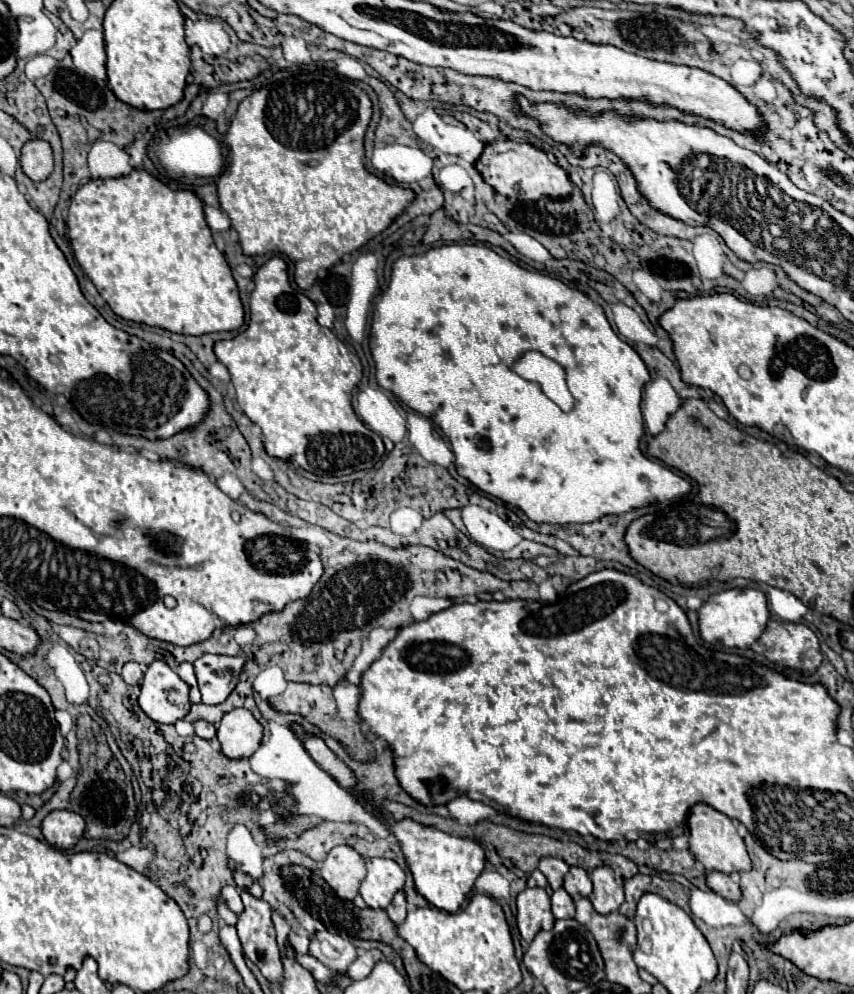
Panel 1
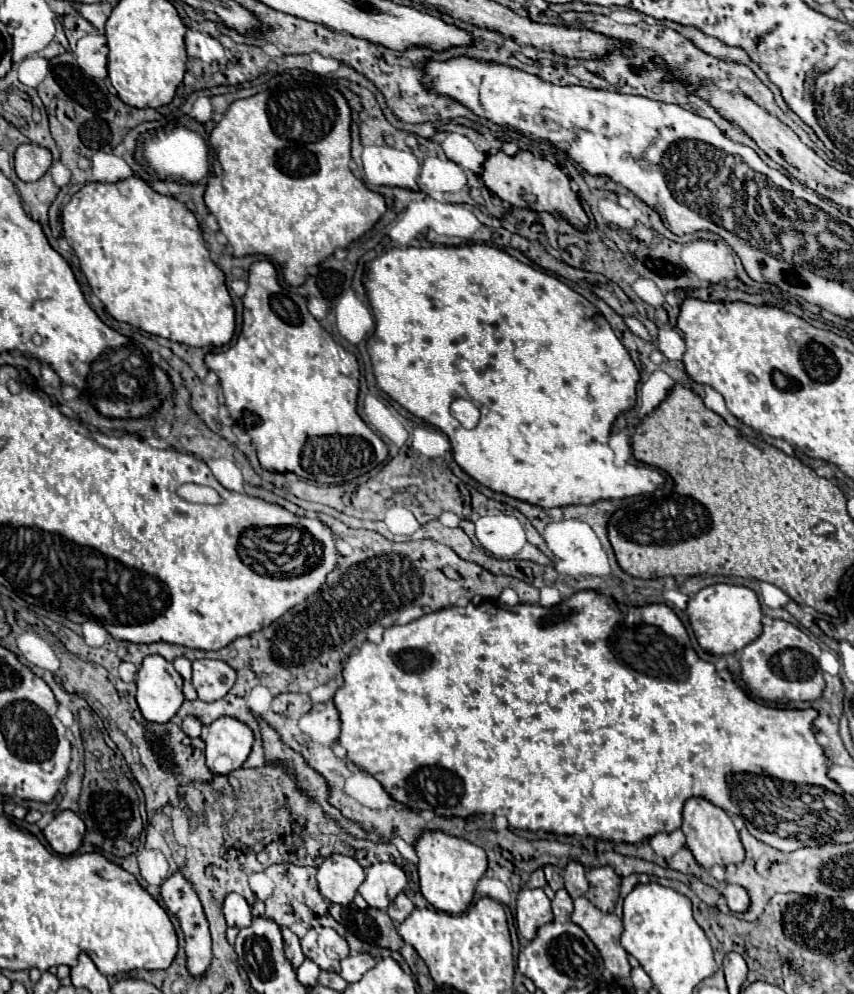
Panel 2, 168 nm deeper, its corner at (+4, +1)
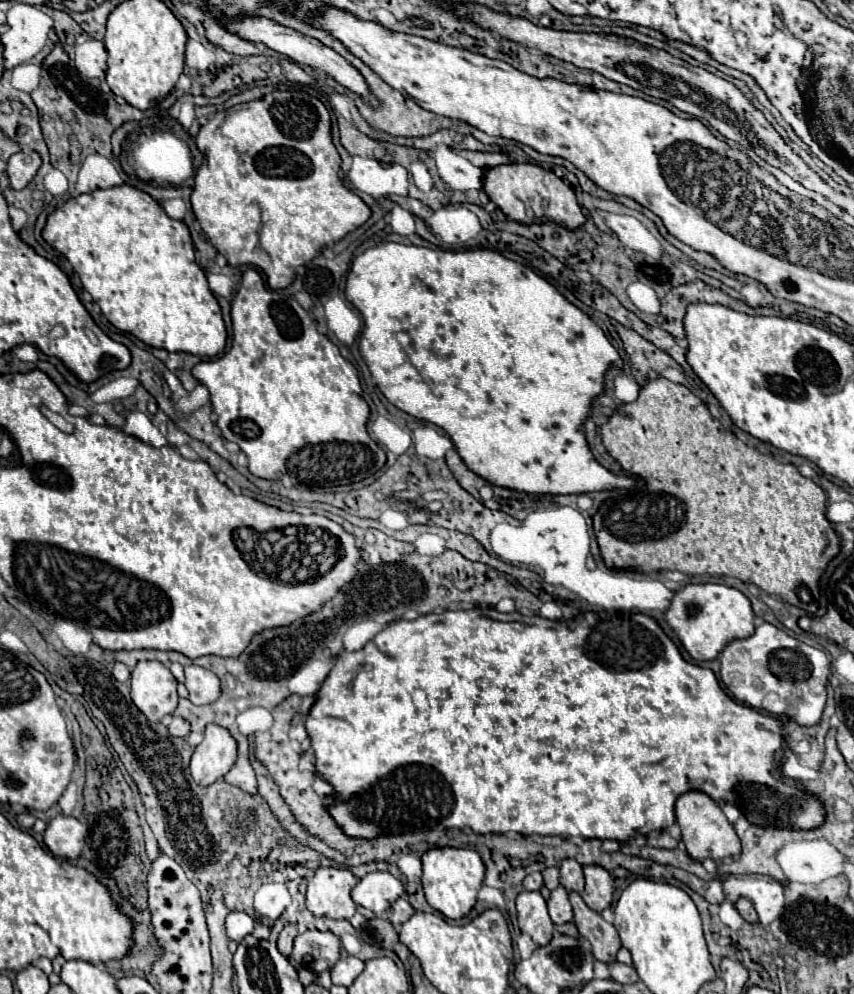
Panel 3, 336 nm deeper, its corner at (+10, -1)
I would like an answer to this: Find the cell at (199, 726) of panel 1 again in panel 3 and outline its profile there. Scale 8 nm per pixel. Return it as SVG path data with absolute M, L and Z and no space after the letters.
M174 717L174 721L168 725L168 733L174 737L188 737L190 733L190 723L182 717Z

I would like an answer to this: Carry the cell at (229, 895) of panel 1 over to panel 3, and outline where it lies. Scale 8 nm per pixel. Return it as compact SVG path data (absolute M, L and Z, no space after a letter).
M232 911L232 913L226 917L226 931L228 931L228 937L230 937L232 941L242 943L244 937L254 931L254 919L248 917L246 913Z

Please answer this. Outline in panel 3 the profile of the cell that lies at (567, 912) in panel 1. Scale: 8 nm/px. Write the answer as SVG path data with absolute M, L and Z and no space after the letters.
M562 885L552 891L552 895L548 899L548 911L556 925L572 921L572 905L568 901L568 891Z

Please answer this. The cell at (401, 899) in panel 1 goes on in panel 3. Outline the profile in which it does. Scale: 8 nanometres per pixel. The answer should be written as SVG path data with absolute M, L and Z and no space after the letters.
M400 897L398 901L394 901L394 905L390 905L390 909L388 909L386 915L388 915L388 921L392 925L400 925L400 923L408 921L414 915L414 907L408 903L408 899Z

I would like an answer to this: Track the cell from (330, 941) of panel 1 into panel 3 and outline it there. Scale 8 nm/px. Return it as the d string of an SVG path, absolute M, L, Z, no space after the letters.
M308 929L294 939L292 957L314 973L330 971L340 957L340 939L330 931Z

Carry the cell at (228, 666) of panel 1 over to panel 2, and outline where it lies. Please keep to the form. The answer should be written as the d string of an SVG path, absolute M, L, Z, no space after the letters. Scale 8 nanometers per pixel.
M198 659L192 663L192 685L198 699L212 703L222 699L234 685L236 671L220 659Z

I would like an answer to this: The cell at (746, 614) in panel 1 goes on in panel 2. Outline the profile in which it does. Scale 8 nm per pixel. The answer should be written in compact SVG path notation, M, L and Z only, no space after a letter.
M718 583L700 589L694 597L690 597L686 613L700 647L712 655L736 653L752 643L762 631L762 609L758 595L752 589L740 585Z

